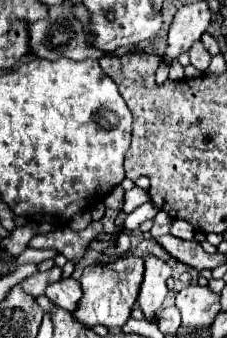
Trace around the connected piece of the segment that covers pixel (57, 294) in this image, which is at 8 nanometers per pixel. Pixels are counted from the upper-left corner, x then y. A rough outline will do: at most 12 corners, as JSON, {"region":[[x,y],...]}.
{"region":[[74,277],[48,285],[46,297],[74,311],[82,289]]}

